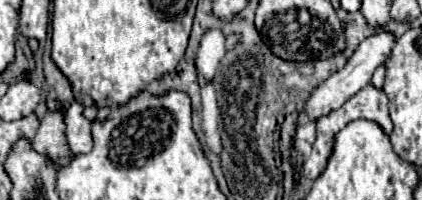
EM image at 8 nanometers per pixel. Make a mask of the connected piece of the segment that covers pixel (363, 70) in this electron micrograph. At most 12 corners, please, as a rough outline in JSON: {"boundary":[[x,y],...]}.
{"boundary":[[379,29],[345,67],[309,95],[311,121],[339,109],[371,81],[395,45]]}

